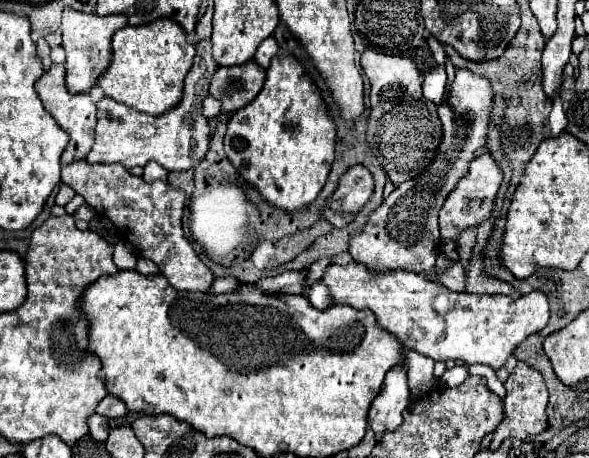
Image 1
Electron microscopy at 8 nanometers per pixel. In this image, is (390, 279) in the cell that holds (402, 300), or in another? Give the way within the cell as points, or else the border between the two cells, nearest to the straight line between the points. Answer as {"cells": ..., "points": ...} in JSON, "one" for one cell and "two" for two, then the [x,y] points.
{"cells":"one","points":[[398,290]]}

